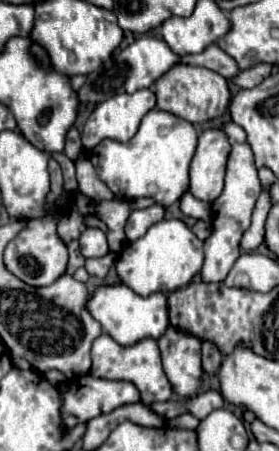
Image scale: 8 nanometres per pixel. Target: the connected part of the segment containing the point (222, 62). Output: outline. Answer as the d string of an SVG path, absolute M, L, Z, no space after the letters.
M211 43L209 47L205 47L205 51L195 53L195 55L183 55L179 57L181 63L185 65L193 65L193 67L207 67L223 77L233 77L239 73L239 67L235 65L235 61L231 57L227 57L227 53L223 49L219 49L215 43Z

